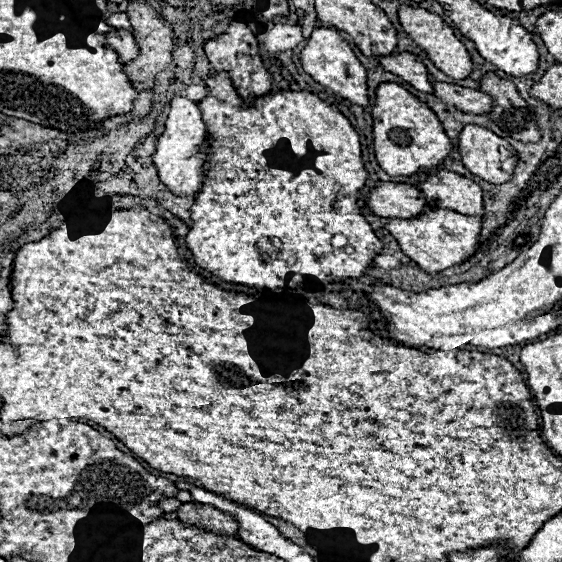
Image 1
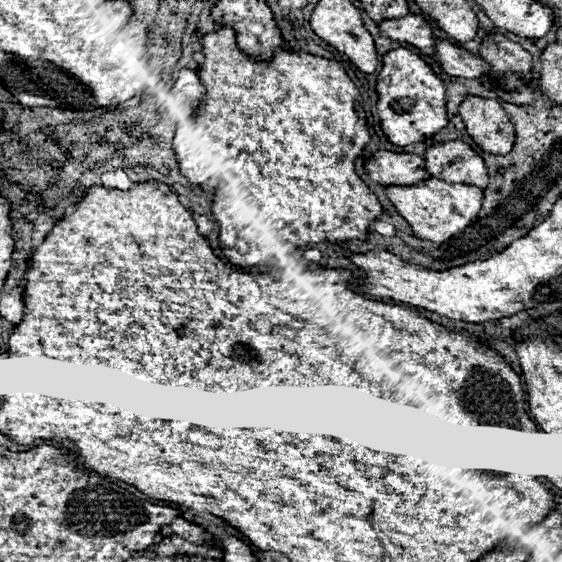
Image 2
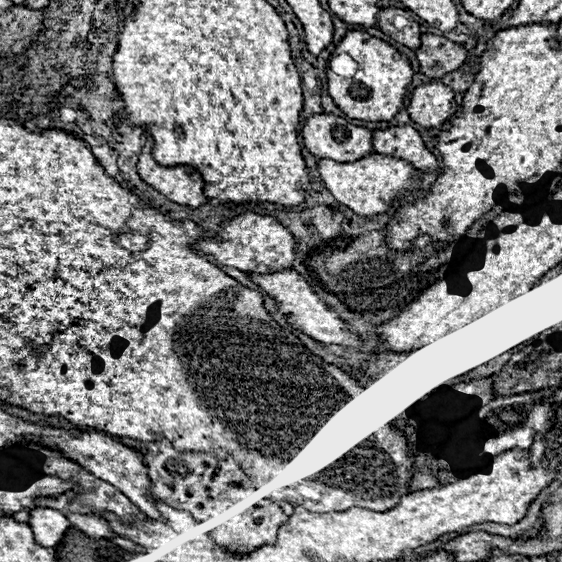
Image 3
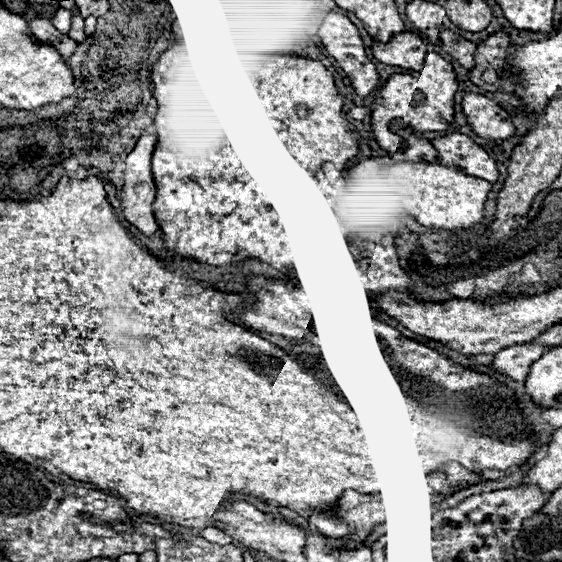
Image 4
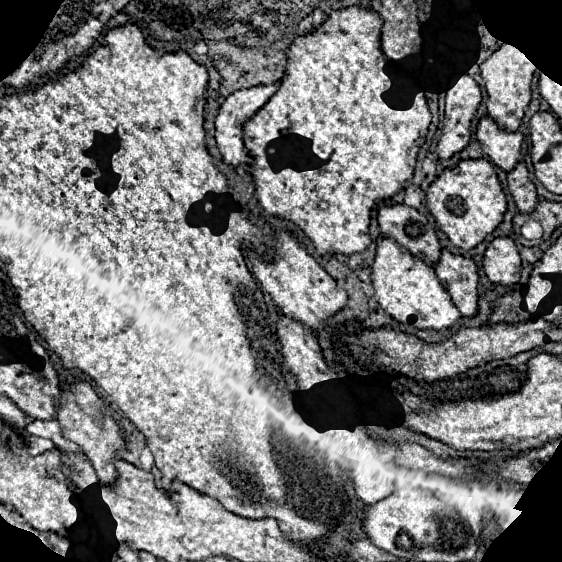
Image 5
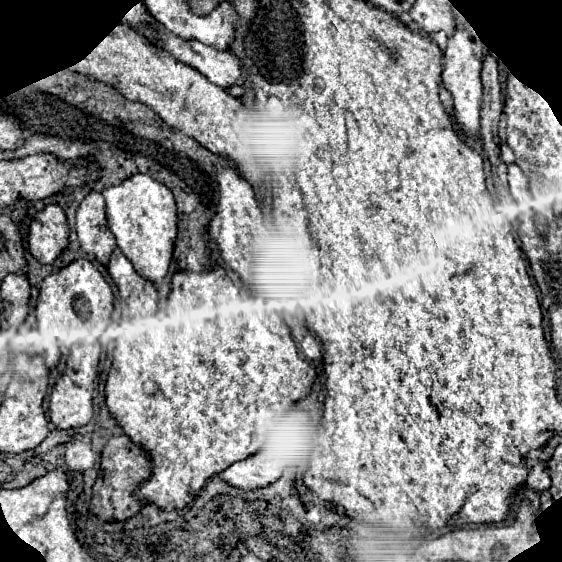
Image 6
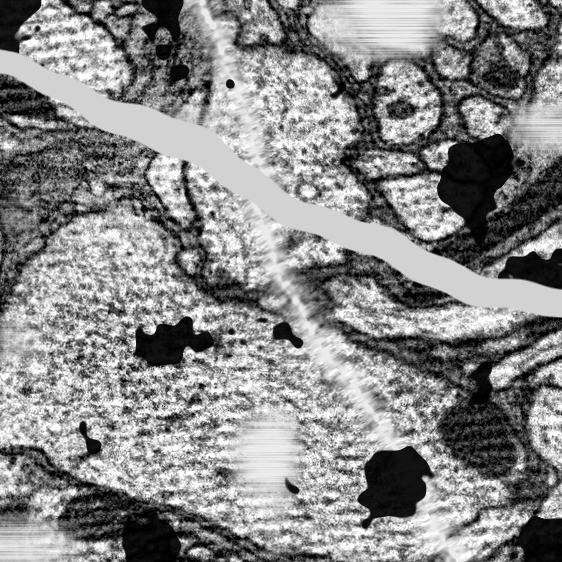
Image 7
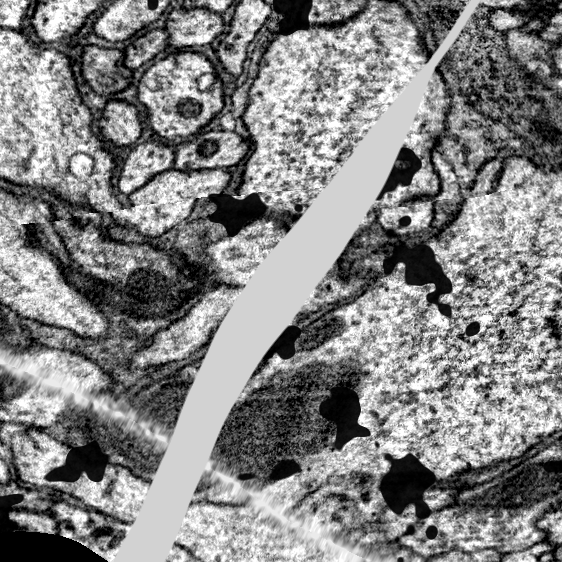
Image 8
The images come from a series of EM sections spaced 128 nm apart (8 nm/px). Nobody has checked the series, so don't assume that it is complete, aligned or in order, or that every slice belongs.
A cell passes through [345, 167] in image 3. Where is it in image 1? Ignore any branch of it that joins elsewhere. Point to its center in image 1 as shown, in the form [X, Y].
[438, 239]

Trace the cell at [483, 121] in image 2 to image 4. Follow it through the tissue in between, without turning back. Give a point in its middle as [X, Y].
[485, 116]

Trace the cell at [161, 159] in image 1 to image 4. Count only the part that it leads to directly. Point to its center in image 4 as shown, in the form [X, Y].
[139, 192]

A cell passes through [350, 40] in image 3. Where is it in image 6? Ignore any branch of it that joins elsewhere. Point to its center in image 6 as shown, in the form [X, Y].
[72, 303]

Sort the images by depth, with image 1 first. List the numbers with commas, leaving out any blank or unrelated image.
1, 2, 7, 6, 4, 5, 8, 3

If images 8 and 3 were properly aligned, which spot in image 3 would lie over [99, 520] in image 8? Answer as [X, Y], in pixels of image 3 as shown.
[434, 558]

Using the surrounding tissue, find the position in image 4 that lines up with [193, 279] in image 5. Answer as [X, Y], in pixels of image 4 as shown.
[178, 356]

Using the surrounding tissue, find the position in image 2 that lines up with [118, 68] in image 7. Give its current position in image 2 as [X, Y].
[121, 62]

